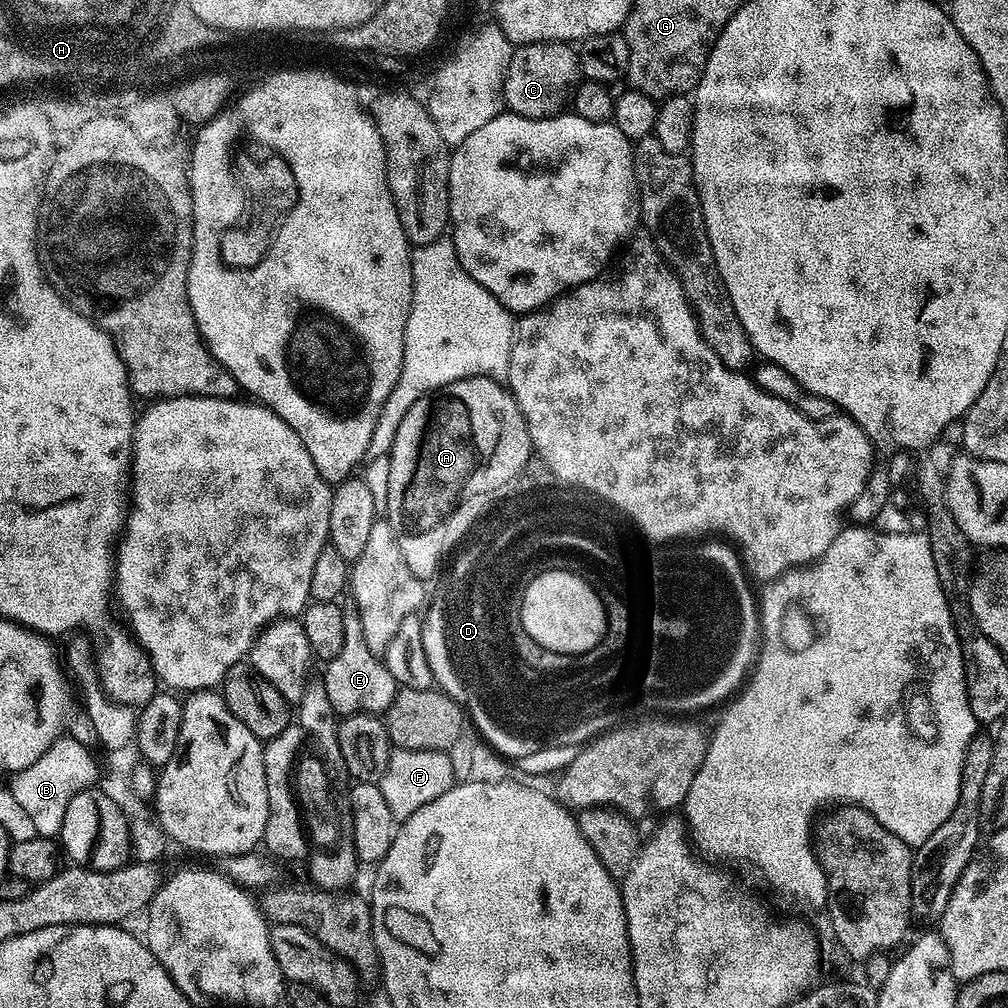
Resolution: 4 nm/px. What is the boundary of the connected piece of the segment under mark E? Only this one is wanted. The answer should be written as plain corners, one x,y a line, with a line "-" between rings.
345,599
342,607
344,609
342,623
346,630
346,638
342,641
342,650
338,650
338,655
323,665
322,683
326,690
326,698
330,698
332,711
341,717
352,716
355,712
387,713
390,702
394,702
398,687
394,674
390,674
383,659
372,652
370,646
366,646
362,622
353,600

